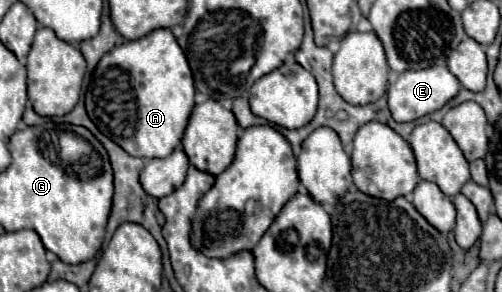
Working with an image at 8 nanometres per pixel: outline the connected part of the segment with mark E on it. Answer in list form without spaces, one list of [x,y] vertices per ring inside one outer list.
[[[435,65],[433,69],[419,69],[419,71],[405,71],[399,75],[399,79],[389,87],[389,111],[397,123],[415,121],[423,115],[429,115],[437,109],[441,109],[447,101],[451,101],[457,91],[461,89],[461,83],[445,65]]]

